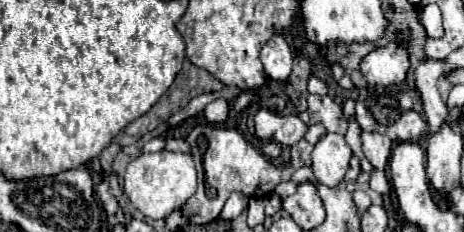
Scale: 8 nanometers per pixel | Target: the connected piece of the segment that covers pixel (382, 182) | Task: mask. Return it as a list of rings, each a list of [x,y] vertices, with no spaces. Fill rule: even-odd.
[[[374,169],[371,172],[369,186],[382,195],[388,194],[391,190],[391,183],[384,170]]]

